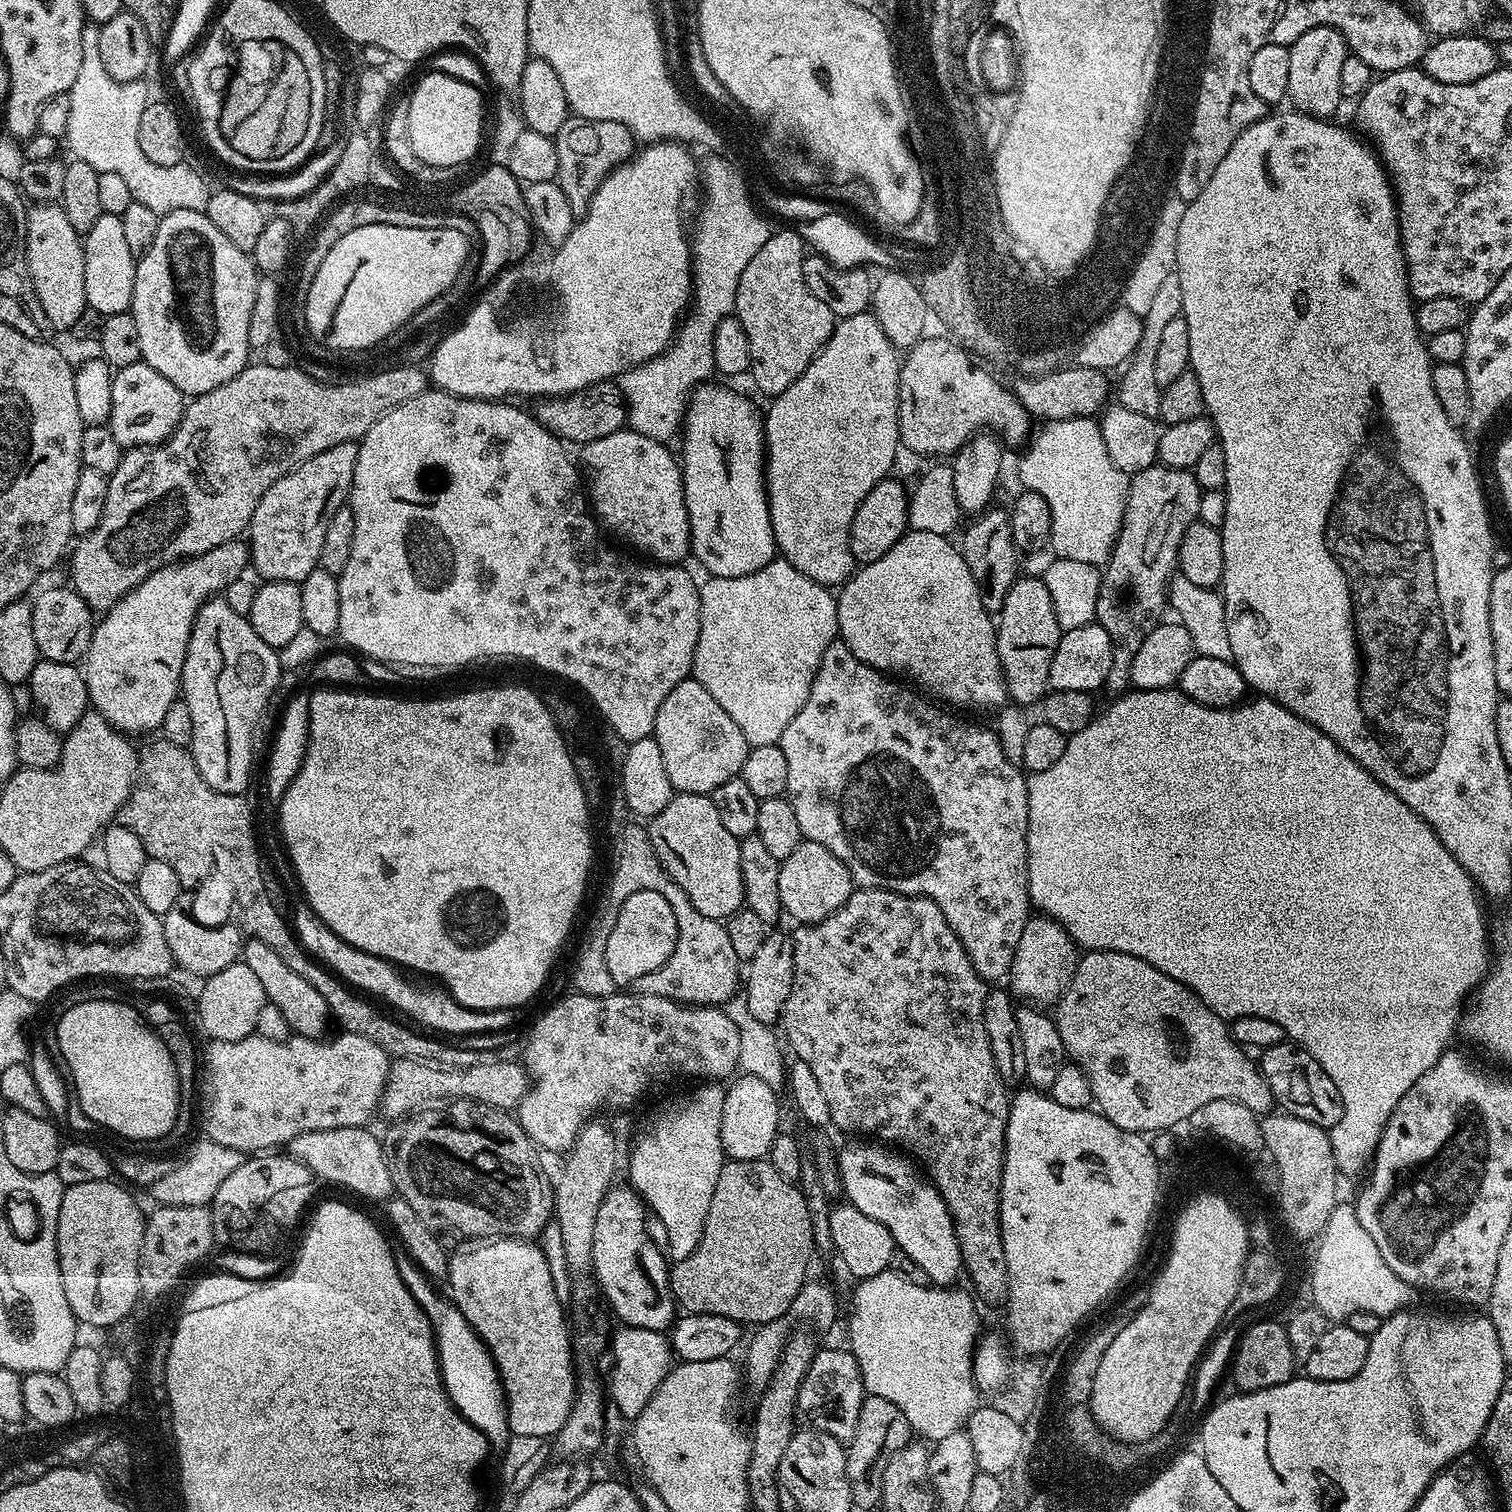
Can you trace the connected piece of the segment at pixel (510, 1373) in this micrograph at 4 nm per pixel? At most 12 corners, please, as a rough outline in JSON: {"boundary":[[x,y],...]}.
{"boundary":[[539,1243],[449,1259],[513,1436],[555,1437],[578,1383]]}

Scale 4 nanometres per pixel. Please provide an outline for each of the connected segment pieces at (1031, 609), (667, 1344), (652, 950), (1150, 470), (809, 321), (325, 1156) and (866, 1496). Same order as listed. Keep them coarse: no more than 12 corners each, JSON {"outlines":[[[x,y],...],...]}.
{"outlines":[[[1039,575],[1010,586],[996,630],[1006,696],[1036,706],[1061,635]],[[624,1326],[612,1338],[610,1400],[628,1420],[674,1366],[664,1332]],[[670,902],[622,914],[606,942],[617,987],[658,969],[677,945]],[[1187,468],[1129,479],[1095,623],[1107,691],[1129,687],[1166,612],[1182,534],[1200,515]],[[773,231],[738,282],[750,377],[768,398],[838,323],[802,278],[799,231]],[[310,1130],[286,1145],[317,1181],[393,1195],[379,1135]],[[865,1395],[847,1441],[852,1503],[882,1500],[886,1466],[913,1439],[906,1415]]]}

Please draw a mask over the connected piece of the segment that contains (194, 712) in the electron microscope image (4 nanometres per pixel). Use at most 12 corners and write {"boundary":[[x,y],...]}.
{"boundary":[[222,598],[200,607],[180,691],[192,757],[245,791],[277,649]]}

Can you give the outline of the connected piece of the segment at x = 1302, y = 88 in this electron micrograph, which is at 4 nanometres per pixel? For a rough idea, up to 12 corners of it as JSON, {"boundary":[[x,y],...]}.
{"boundary":[[1318,26],[1288,45],[1287,99],[1297,112],[1335,117],[1342,64],[1337,28]]}

